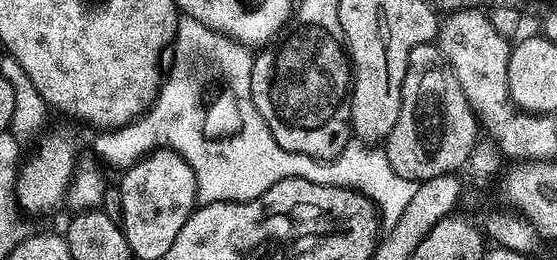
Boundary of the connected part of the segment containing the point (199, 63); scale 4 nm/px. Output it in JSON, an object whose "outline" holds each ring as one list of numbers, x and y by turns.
{"outline":[[183,17,175,27,174,51,171,76,162,80,159,95,148,111,140,115,134,123,103,129,96,134,99,136,95,139,95,151,109,166,126,169,151,152,166,149,179,154,193,171,195,198,200,204,244,203,261,197,261,193,273,189,277,181,304,179,330,187,349,187,352,191,360,191,366,199,375,204,384,228,395,225,401,213,405,213,413,193,417,193,419,183,393,173,393,165,389,165,386,150,351,141,335,159,315,160,301,153,287,152,274,140,270,125,262,119,253,97,250,96,250,67,253,55,242,43,236,43,220,31,209,29,201,21]]}

